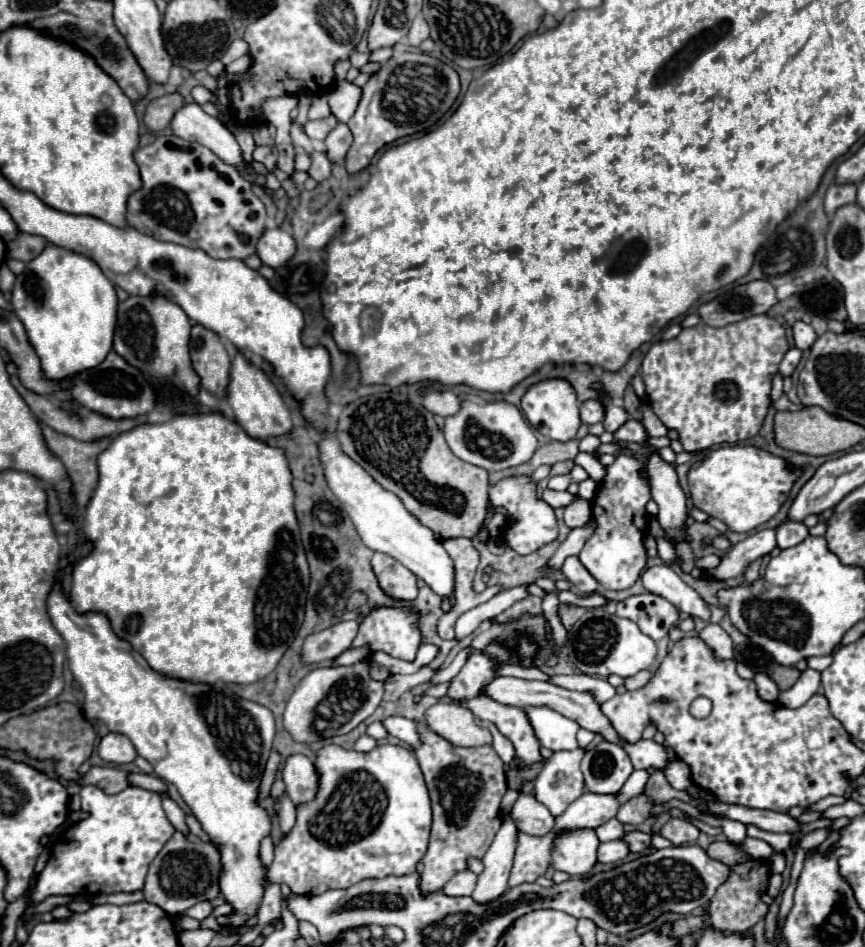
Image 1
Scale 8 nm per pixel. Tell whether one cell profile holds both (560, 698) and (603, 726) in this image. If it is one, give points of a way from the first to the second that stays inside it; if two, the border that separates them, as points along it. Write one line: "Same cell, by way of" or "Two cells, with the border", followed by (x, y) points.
Same cell, by way of (582, 714)

